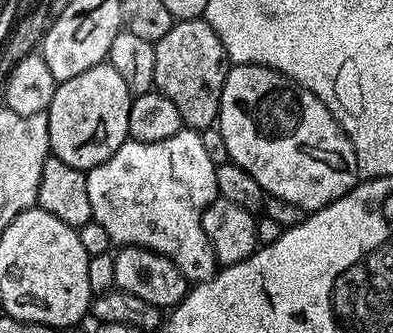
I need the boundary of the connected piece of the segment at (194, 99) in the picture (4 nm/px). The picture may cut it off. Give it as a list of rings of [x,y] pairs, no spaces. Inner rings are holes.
[[[203,17],[173,22],[170,33],[154,45],[155,90],[174,101],[178,113],[182,113],[184,127],[193,131],[204,131],[219,120],[222,85],[228,68],[222,41]]]

